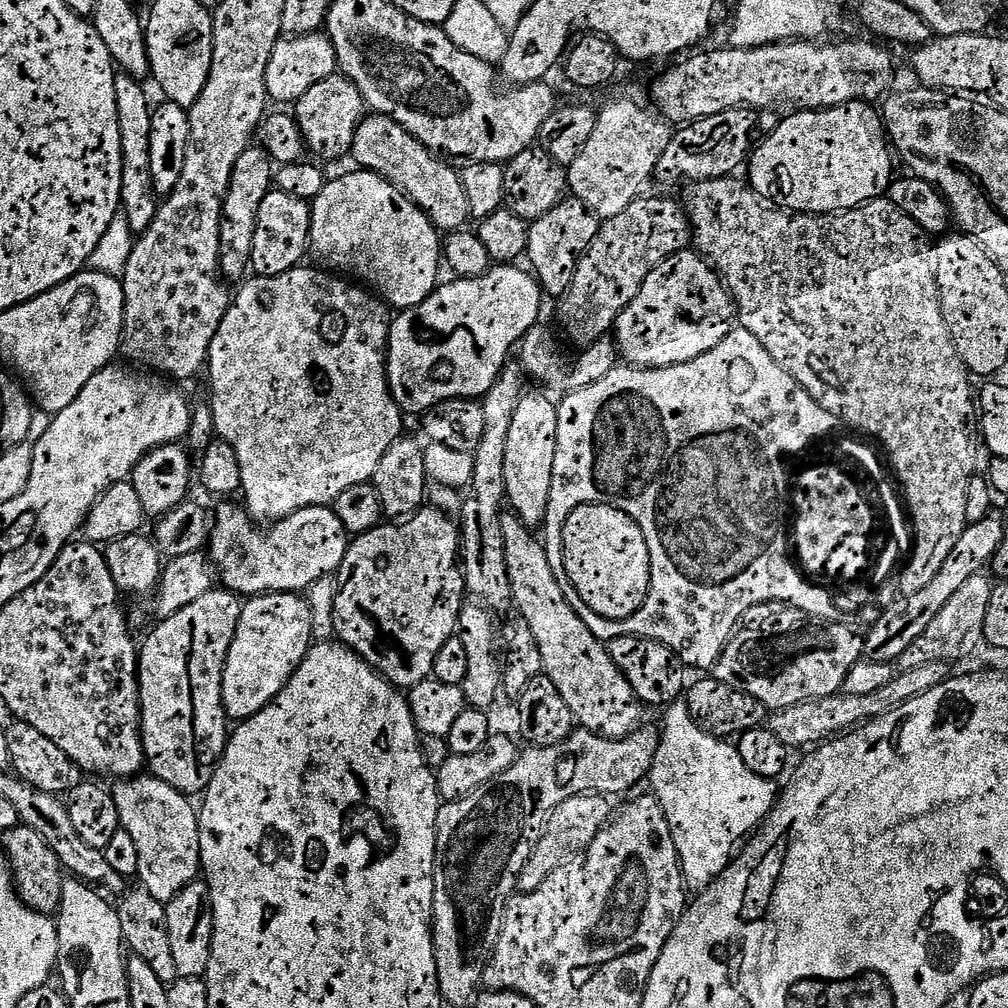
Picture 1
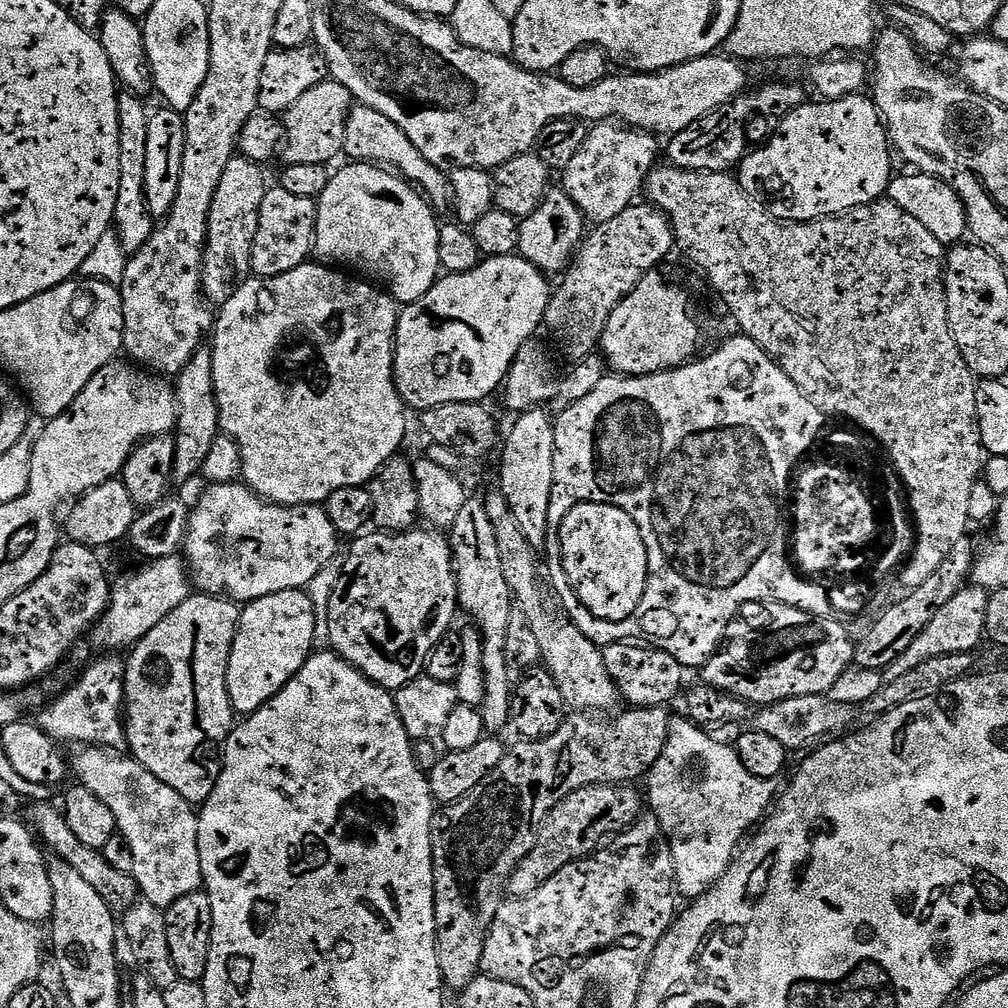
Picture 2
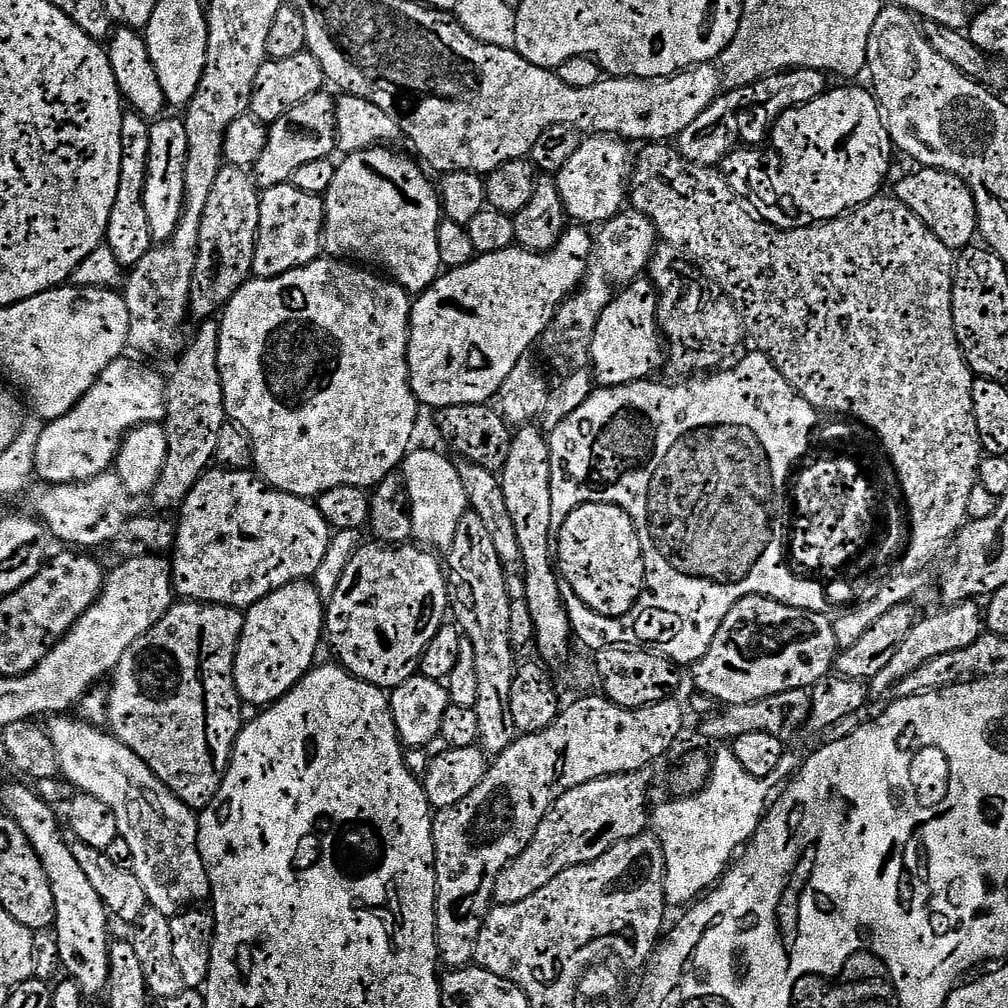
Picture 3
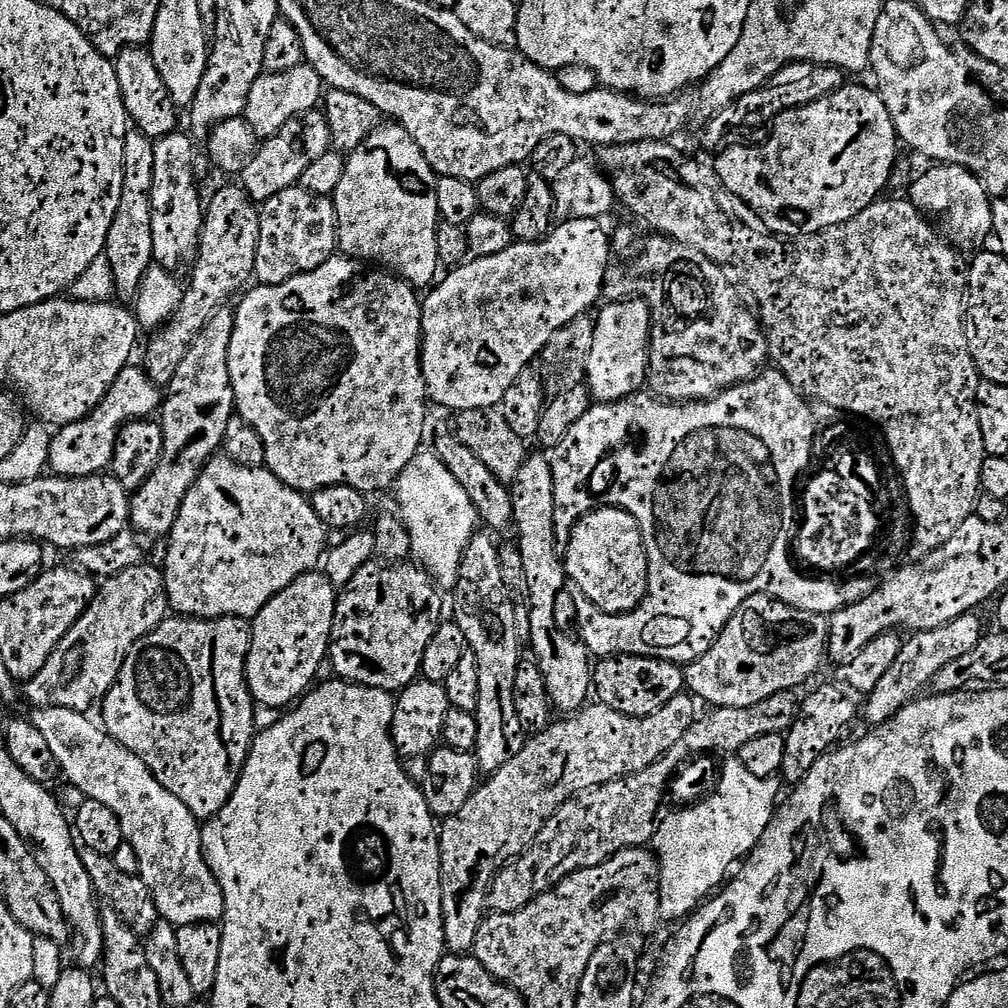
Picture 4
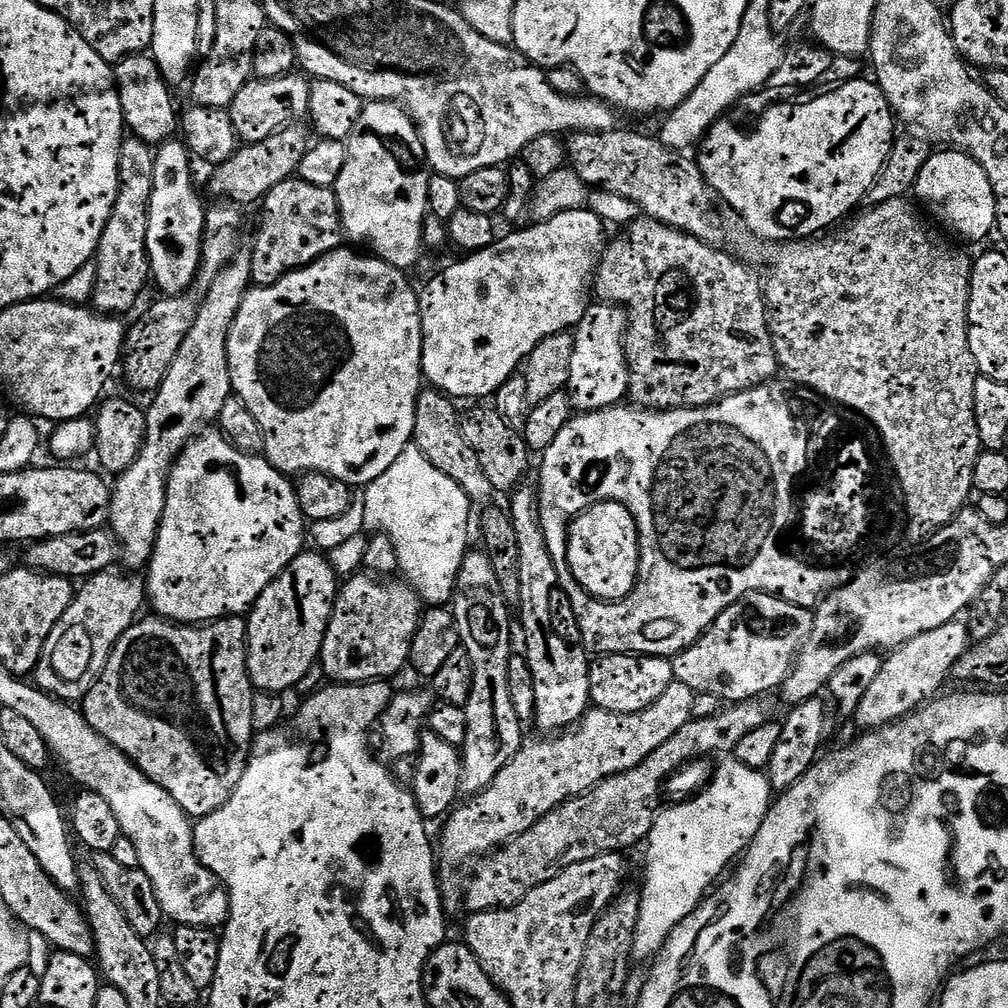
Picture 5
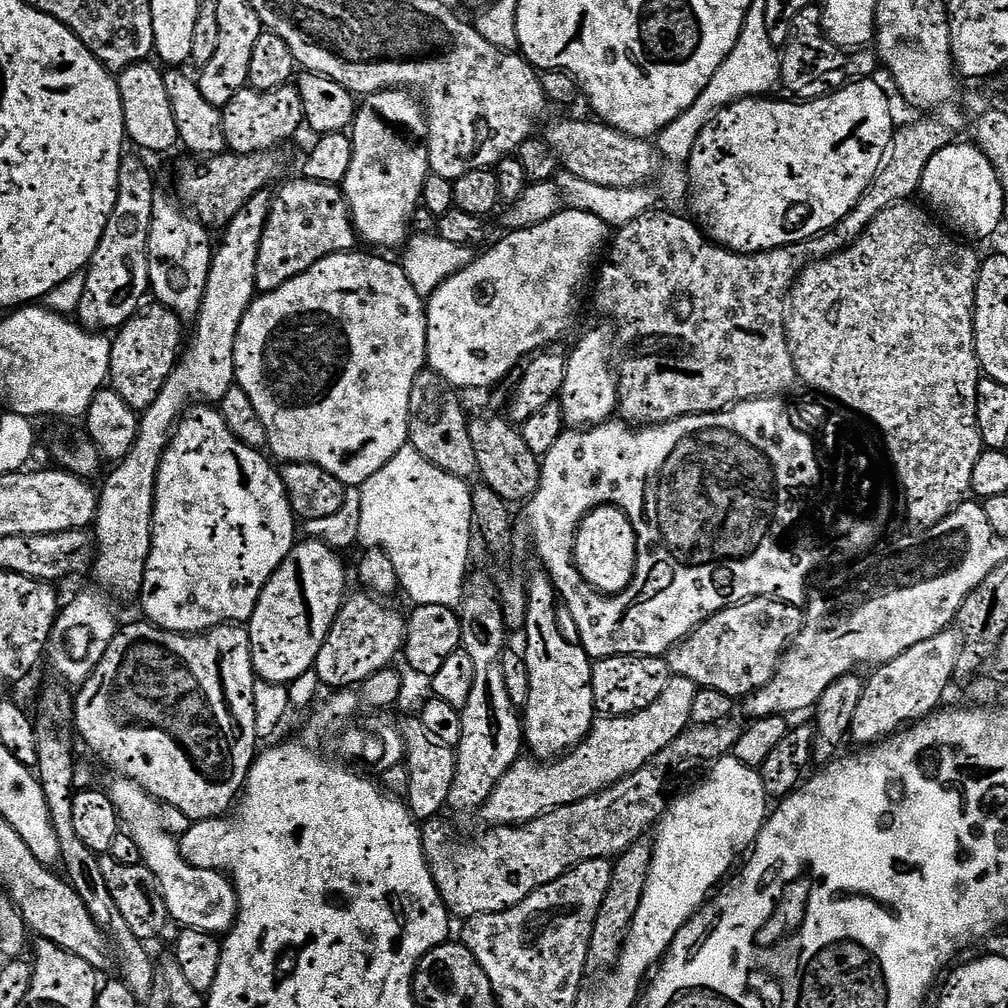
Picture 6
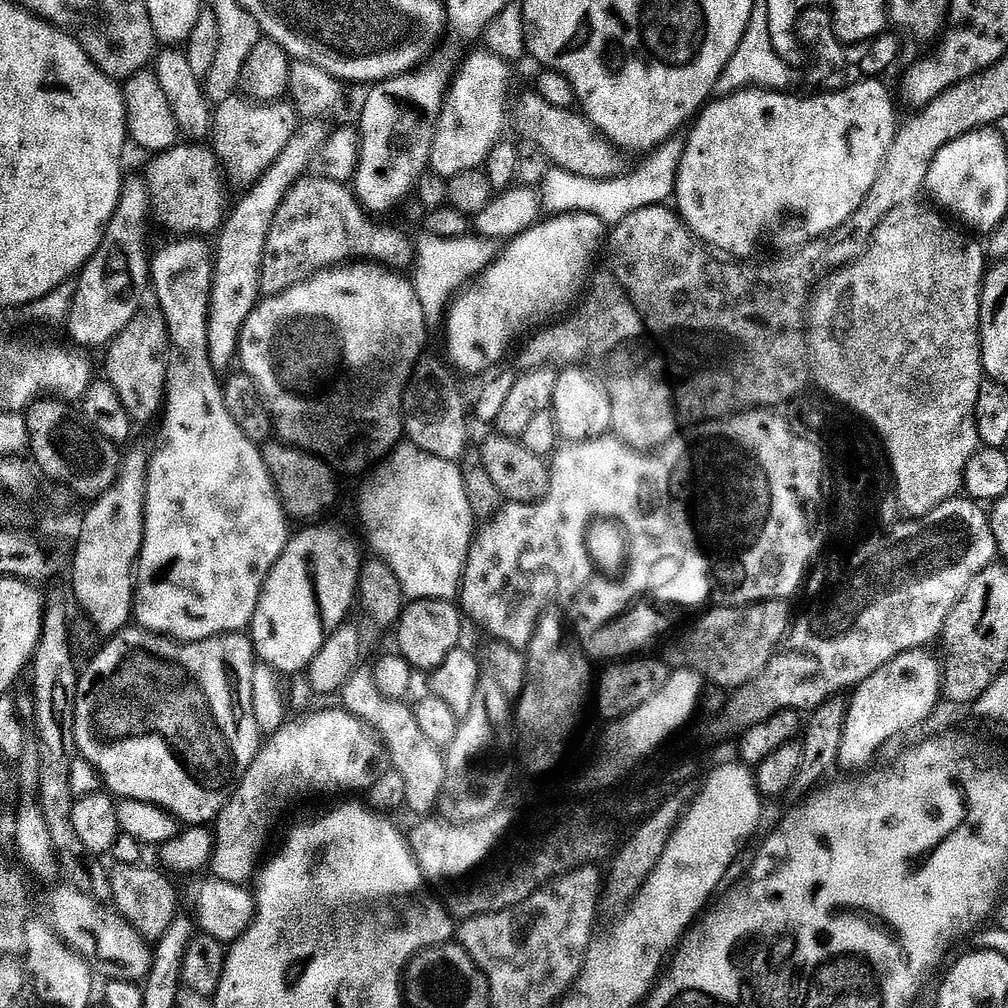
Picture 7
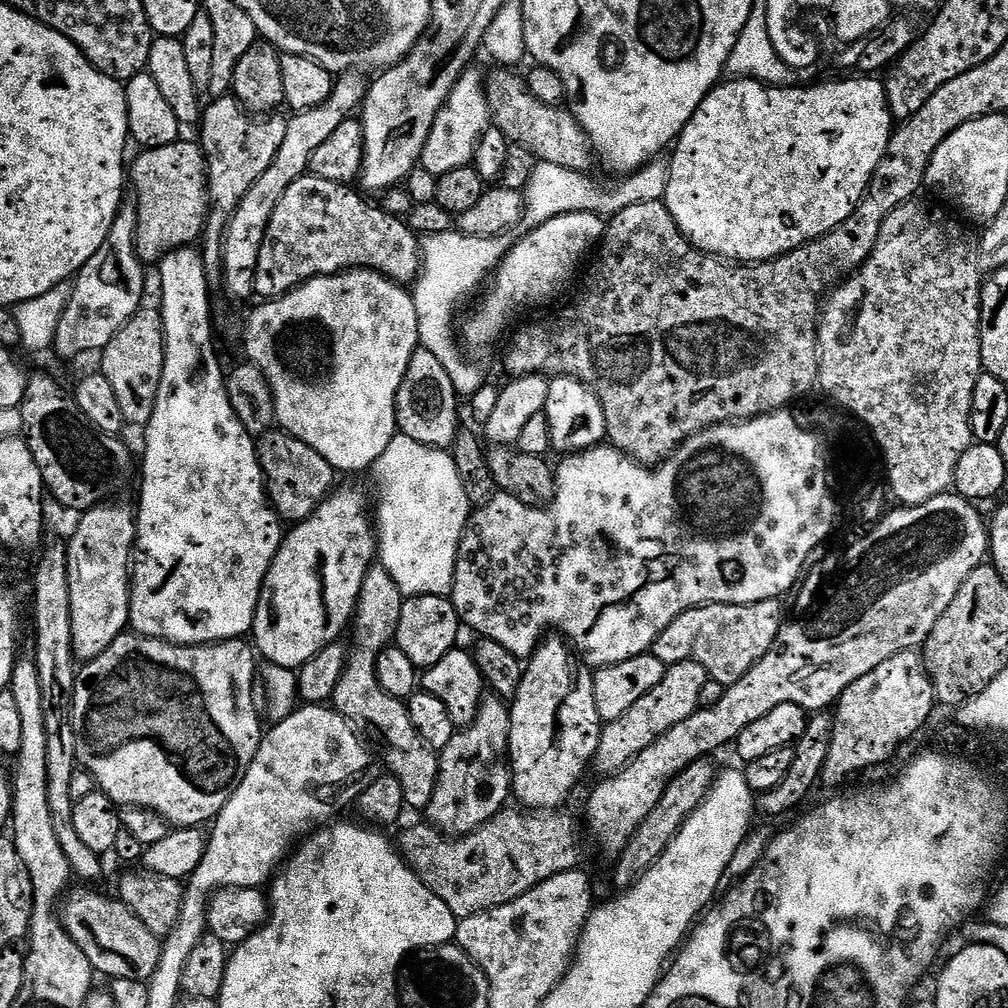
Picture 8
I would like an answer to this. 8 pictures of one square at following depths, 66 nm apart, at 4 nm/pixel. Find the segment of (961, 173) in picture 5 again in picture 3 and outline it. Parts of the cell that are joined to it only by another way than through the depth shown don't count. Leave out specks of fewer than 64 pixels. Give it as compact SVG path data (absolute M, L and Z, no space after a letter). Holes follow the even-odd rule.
M921 167L913 176L904 176L896 184L894 195L907 208L914 210L922 222L940 239L946 247L963 250L978 236L978 219L974 194L960 176L943 172L937 168Z

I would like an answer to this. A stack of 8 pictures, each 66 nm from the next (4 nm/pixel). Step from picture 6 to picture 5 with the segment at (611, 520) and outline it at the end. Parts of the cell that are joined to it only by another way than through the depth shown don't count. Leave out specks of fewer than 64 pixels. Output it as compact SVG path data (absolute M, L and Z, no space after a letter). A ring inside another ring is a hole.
M608 501L581 512L569 525L567 562L575 580L596 599L616 603L628 597L640 573L640 535L629 508Z

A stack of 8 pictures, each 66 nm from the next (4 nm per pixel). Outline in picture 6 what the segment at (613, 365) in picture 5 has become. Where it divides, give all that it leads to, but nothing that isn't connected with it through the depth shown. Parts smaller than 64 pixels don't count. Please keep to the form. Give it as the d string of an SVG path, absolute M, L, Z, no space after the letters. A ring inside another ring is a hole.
M588 332L576 344L572 353L567 353L566 374L562 378L559 401L565 425L576 430L594 428L606 424L617 415L620 399L616 389L618 379L610 363L610 340L600 332Z

